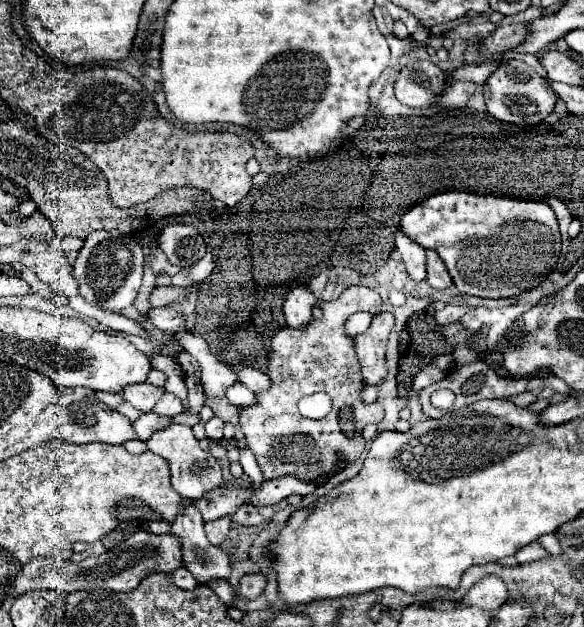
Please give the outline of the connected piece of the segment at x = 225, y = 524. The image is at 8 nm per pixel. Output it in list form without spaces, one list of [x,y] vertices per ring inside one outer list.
[[[229,516],[219,518],[219,520],[213,520],[213,522],[207,522],[207,524],[205,524],[207,540],[209,540],[213,546],[219,546],[219,544],[227,538],[229,528],[231,528],[231,518],[229,518]]]

